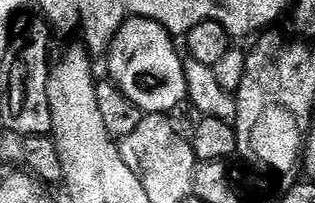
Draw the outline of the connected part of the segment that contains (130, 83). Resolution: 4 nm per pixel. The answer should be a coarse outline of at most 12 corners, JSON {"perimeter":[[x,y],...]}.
{"perimeter":[[127,19],[111,79],[145,114],[189,99],[177,41],[153,20]]}

